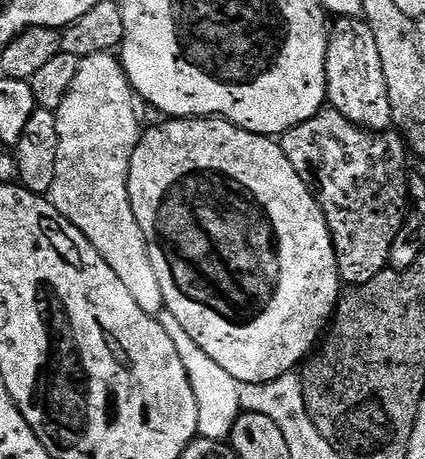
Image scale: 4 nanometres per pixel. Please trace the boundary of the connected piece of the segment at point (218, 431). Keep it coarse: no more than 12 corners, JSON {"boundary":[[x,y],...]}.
{"boundary":[[175,314],[163,330],[191,378],[197,435],[228,441],[241,416],[239,384],[207,358]]}

